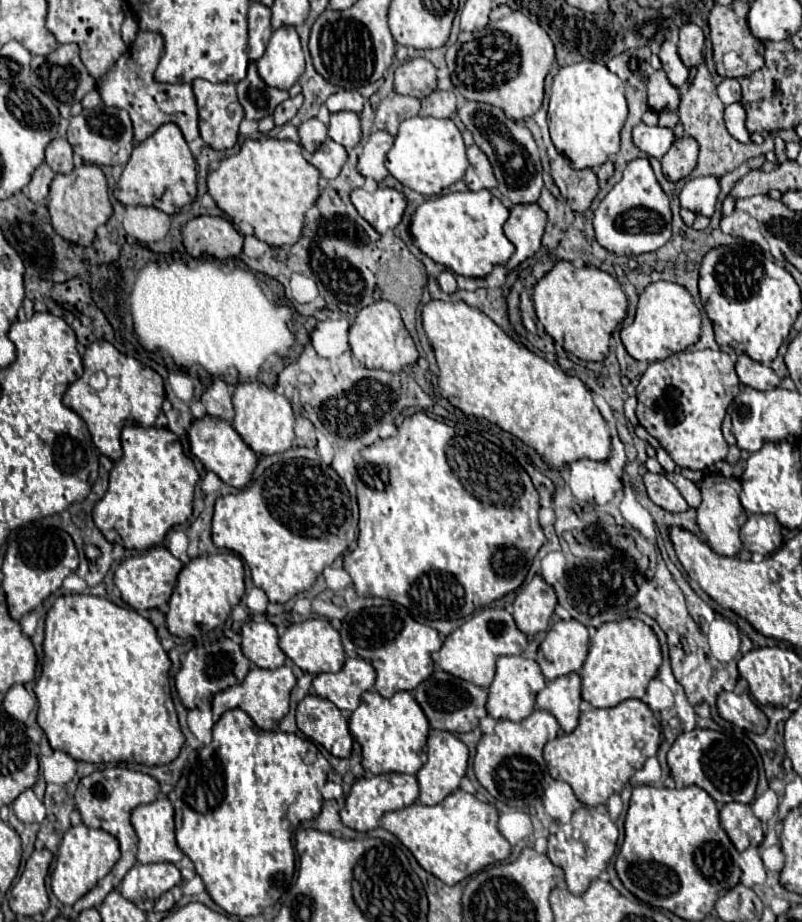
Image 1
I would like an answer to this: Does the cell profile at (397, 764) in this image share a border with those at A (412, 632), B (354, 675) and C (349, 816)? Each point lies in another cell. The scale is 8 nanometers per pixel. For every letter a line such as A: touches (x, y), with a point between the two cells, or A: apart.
A: touches (392, 694)
B: touches (360, 700)
C: touches (391, 772)

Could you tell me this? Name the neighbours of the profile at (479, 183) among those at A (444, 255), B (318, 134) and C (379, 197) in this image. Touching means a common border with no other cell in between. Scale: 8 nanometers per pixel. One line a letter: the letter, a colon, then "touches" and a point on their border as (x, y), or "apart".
A: touches (480, 189)
B: apart
C: apart

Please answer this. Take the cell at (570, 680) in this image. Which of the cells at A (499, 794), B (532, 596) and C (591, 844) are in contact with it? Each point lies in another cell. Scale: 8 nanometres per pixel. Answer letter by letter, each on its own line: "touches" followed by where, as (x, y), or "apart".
A: touches (552, 715)
B: apart
C: apart

